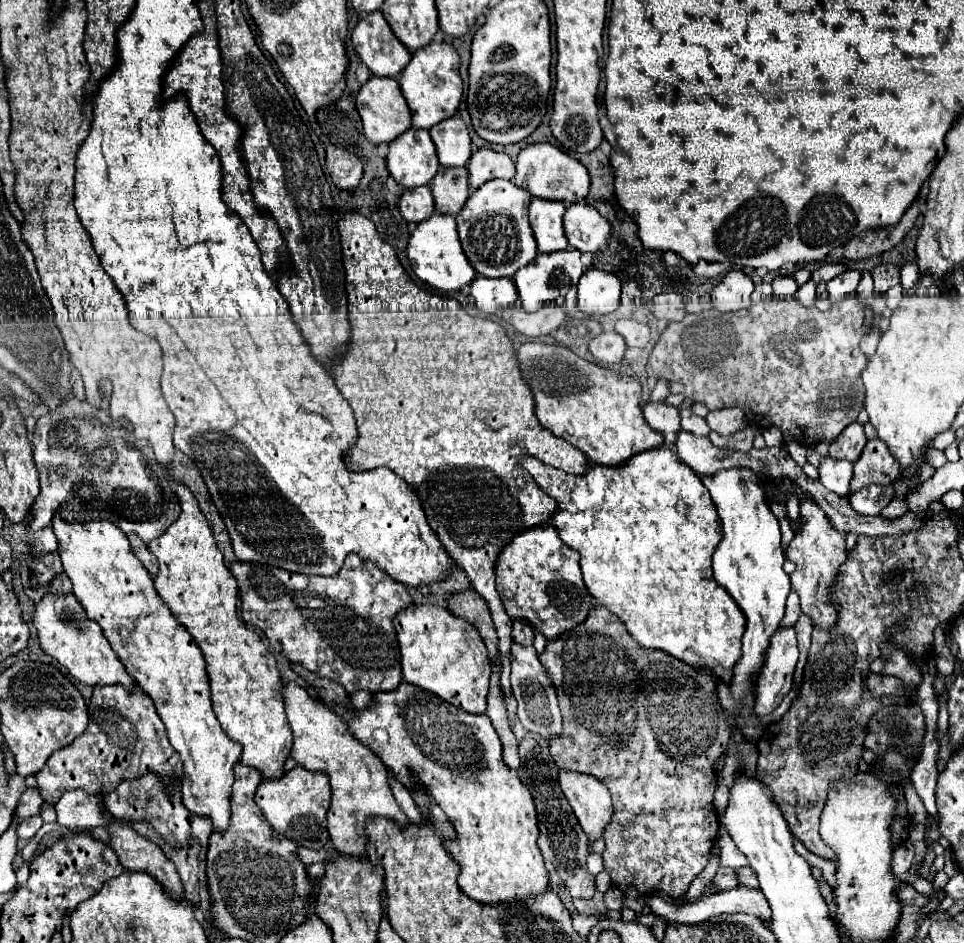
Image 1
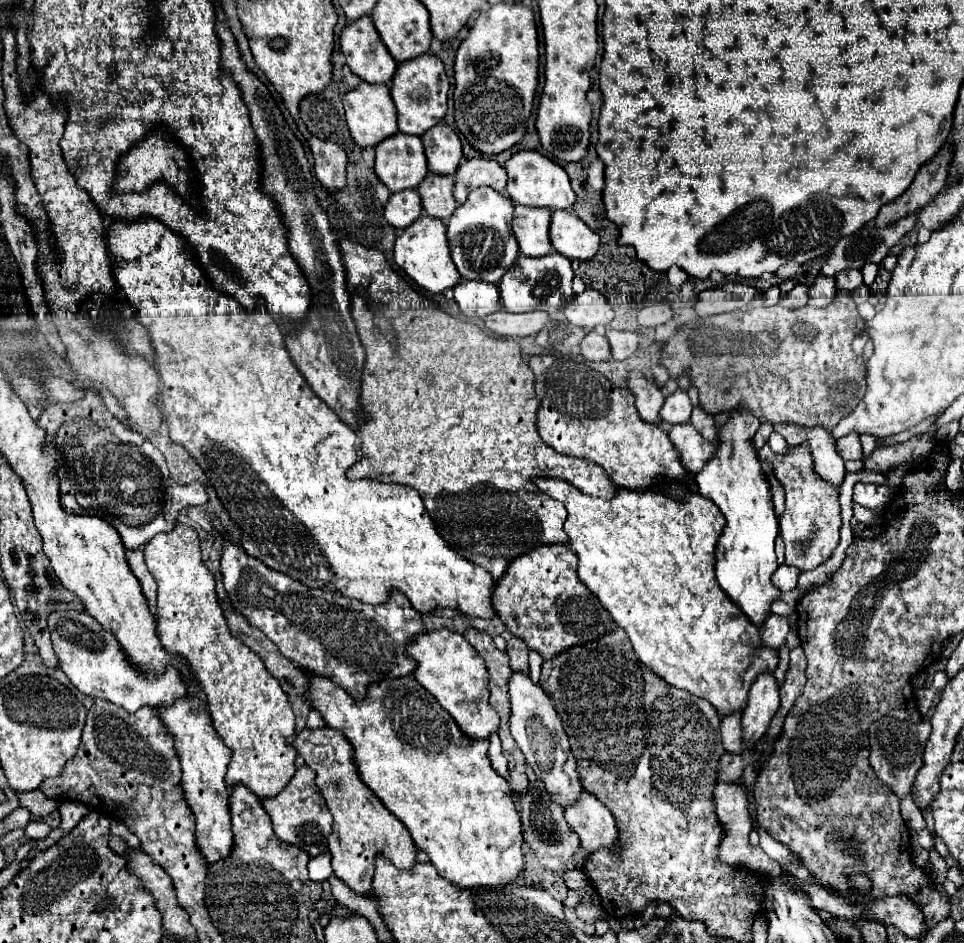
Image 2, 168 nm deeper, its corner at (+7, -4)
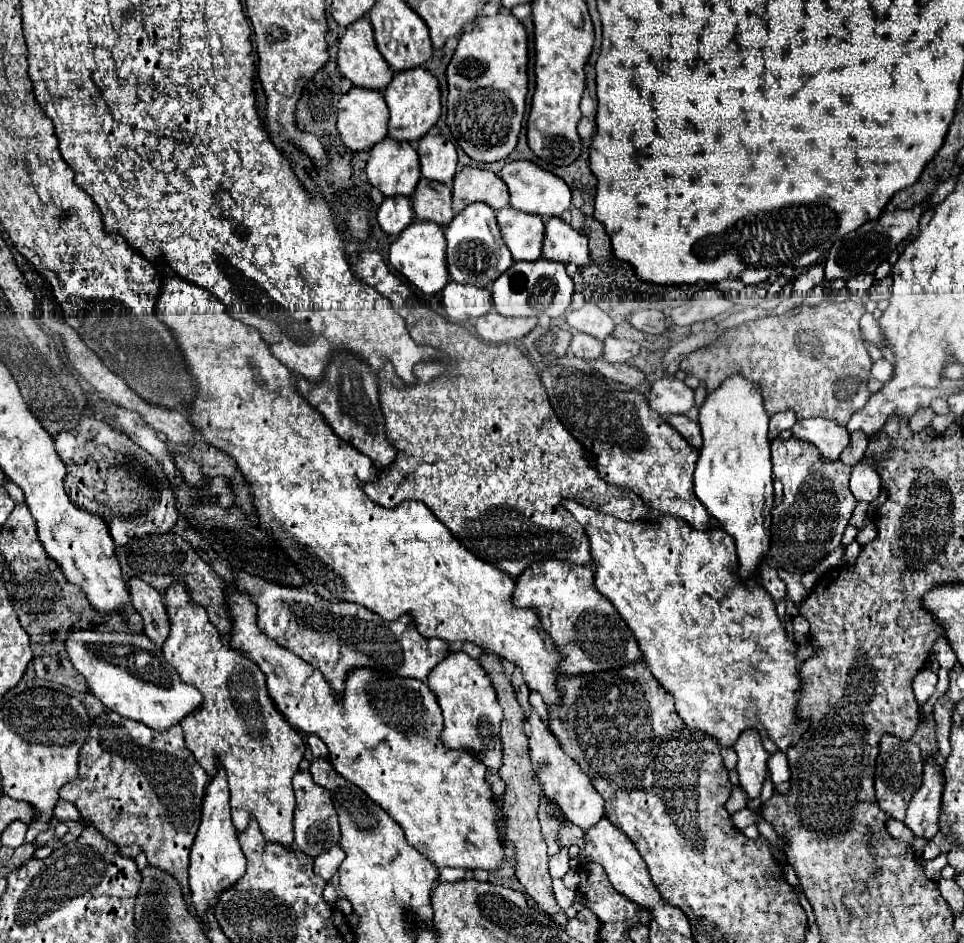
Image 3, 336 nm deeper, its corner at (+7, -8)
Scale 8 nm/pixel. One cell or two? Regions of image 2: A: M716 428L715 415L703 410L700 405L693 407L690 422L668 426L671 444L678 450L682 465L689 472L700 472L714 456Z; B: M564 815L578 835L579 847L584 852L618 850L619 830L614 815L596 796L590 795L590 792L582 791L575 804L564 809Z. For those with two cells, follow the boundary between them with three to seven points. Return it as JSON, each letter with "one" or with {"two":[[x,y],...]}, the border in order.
{"A":{"two":[[689,422],[701,435],[714,444]]},"B":"one"}

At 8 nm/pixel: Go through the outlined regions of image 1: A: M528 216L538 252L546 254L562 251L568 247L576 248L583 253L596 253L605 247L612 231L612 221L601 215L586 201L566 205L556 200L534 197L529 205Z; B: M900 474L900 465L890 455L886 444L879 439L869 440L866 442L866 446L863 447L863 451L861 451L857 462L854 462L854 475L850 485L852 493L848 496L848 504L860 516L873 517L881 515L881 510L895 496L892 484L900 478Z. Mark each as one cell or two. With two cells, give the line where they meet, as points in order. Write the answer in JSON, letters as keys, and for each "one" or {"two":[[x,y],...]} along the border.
{"A":{"two":[[568,205],[562,216],[562,226],[570,246]]},"B":{"two":[[891,484],[880,485],[878,483],[871,483],[855,488],[852,491]]}}

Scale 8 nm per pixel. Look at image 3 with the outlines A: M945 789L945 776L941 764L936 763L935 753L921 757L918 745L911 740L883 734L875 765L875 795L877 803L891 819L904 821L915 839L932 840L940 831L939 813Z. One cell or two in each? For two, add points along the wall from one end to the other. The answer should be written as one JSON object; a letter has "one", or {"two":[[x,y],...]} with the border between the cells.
{"A":{"two":[[923,757],[921,783],[907,803],[903,820]]}}

